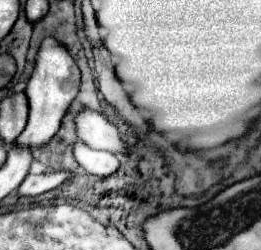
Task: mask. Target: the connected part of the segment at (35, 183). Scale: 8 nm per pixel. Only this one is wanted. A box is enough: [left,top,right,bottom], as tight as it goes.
[18,170,70,196]

